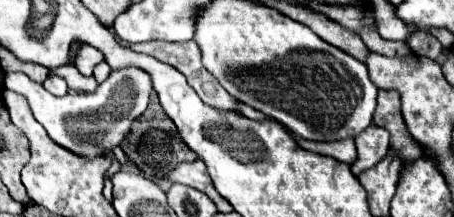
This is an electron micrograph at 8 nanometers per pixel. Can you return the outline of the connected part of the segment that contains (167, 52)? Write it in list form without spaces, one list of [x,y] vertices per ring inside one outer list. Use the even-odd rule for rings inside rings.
[[[194,40],[190,42],[140,42],[130,44],[134,52],[150,54],[174,68],[178,68],[188,84],[196,90],[196,94],[210,104],[212,108],[218,108],[220,112],[238,112],[238,102],[218,84],[218,80],[202,66],[200,60],[200,48]]]

